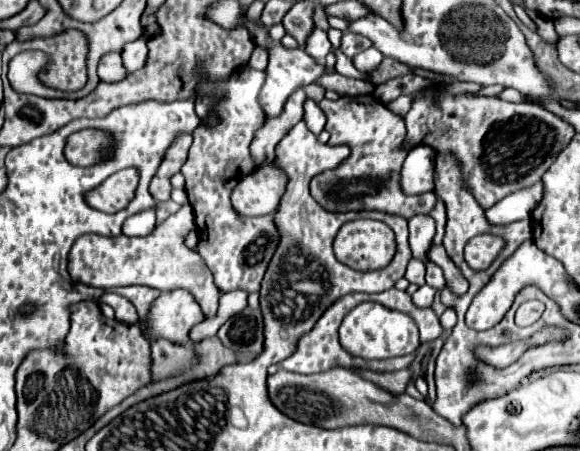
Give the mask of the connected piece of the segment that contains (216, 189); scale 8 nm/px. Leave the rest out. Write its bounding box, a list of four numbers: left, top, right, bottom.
[181,67,279,293]

